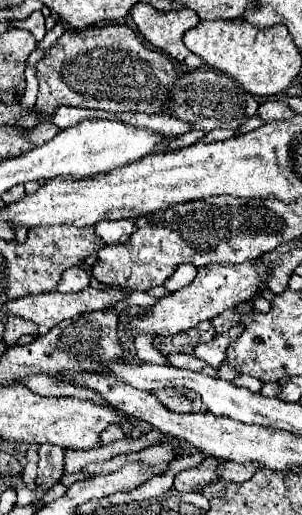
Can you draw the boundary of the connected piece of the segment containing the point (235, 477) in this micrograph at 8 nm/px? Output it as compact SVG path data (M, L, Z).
M224 463L222 465L222 479L226 481L236 481L236 483L242 483L242 481L248 481L256 471L258 471L260 463Z

